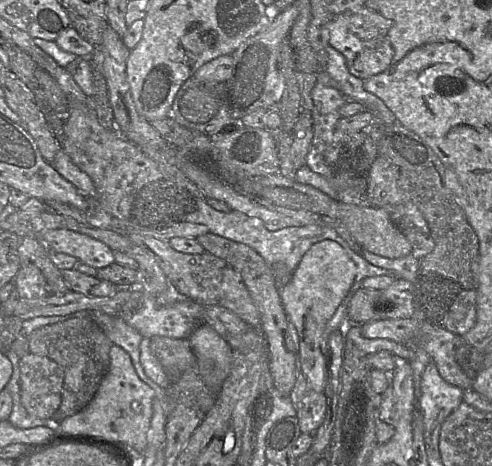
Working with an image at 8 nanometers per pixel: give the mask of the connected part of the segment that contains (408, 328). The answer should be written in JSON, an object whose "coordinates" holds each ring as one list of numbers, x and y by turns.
{"coordinates":[[413,317,405,319,383,319,372,320,361,325,363,337,368,339,388,339,405,345,419,345,431,357,435,363,440,376,449,384,457,386,463,391,472,390,472,379,463,371,455,358,457,346,456,335,442,325,430,321,419,321]]}

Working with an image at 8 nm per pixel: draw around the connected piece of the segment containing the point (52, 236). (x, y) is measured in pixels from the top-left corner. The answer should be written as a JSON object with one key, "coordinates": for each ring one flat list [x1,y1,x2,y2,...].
{"coordinates":[[54,229,47,231,39,240,54,251,75,257,78,262,96,269,115,262,113,251,107,245,78,232]]}

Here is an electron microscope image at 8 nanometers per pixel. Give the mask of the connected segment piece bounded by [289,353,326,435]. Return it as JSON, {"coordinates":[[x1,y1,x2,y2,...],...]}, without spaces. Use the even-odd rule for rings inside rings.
{"coordinates":[[298,353,295,362,295,384,289,394,289,397,292,401,294,408,296,409,296,417,298,419,301,432,304,434,314,435,314,433,323,423,325,418,326,397,324,392,316,392,310,387,298,361]]}

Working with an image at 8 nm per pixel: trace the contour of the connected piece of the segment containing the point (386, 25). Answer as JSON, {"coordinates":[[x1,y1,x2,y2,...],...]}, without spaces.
{"coordinates":[[364,5,356,7,332,17,328,24,329,45,343,54,351,74,365,80,386,70,393,59,394,49,388,36,392,25,393,21,379,12]]}

